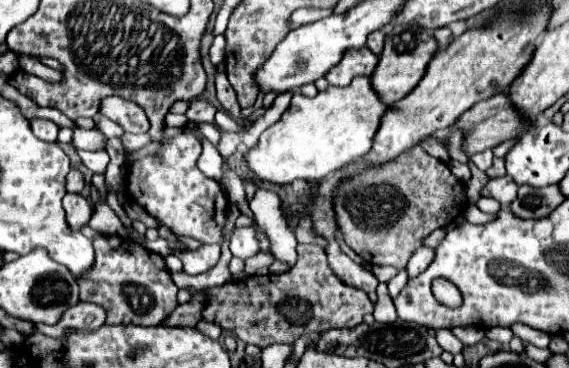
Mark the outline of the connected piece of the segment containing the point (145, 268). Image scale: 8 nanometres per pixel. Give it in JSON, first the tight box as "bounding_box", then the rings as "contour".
{"bounding_box":[78,235,178,325],"contour":[[[100,235],[94,239],[96,261],[90,273],[78,279],[80,299],[102,305],[108,313],[108,325],[162,325],[176,309],[178,287],[170,279],[170,271],[158,253],[136,245],[132,239]]]}

